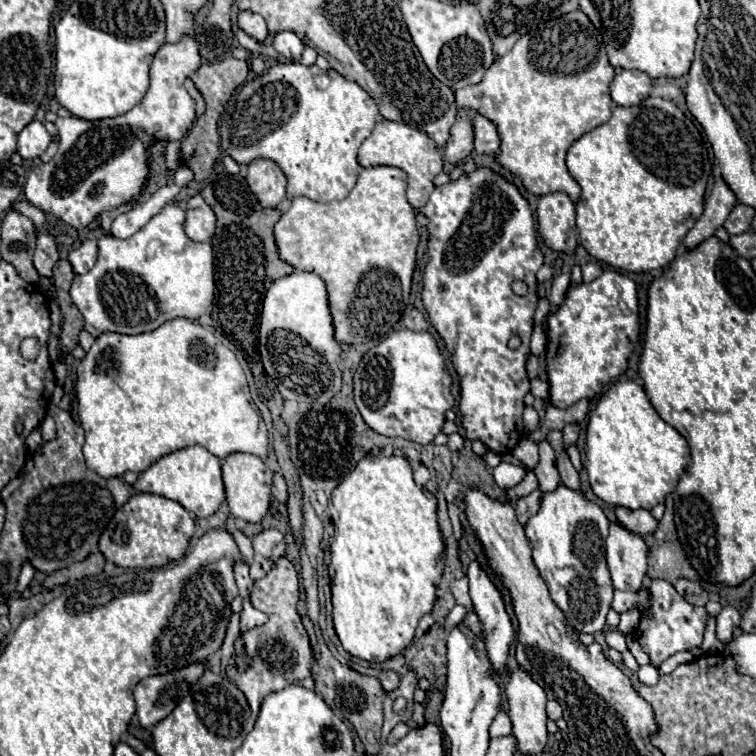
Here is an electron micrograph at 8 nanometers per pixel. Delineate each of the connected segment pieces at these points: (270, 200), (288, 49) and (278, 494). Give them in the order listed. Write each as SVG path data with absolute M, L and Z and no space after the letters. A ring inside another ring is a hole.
M254 159L248 165L246 181L264 207L278 207L284 201L286 177L270 159Z
M280 31L280 33L274 35L274 49L286 59L298 61L302 57L304 47L306 45L302 43L302 39L292 31Z
M274 475L274 481L272 481L272 495L276 501L280 503L286 503L288 501L288 487L286 487L286 481L282 475Z

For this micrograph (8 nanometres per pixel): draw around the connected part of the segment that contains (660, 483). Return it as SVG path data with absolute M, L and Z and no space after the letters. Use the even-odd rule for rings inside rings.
M630 379L616 381L590 413L586 457L586 471L594 493L610 505L628 509L652 509L664 503L692 461L686 439L660 419L644 387Z

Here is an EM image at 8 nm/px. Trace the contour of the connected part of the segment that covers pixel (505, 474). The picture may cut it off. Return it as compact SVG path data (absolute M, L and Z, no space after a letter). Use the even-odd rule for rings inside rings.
M500 463L494 469L494 479L500 489L510 489L524 479L524 469L510 463Z

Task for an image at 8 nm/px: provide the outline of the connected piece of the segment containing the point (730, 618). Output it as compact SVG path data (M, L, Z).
M732 605L722 607L722 611L720 611L718 617L716 617L716 637L718 637L722 643L726 643L726 641L732 637L734 629L736 629L738 625L740 625L740 613L738 613Z

